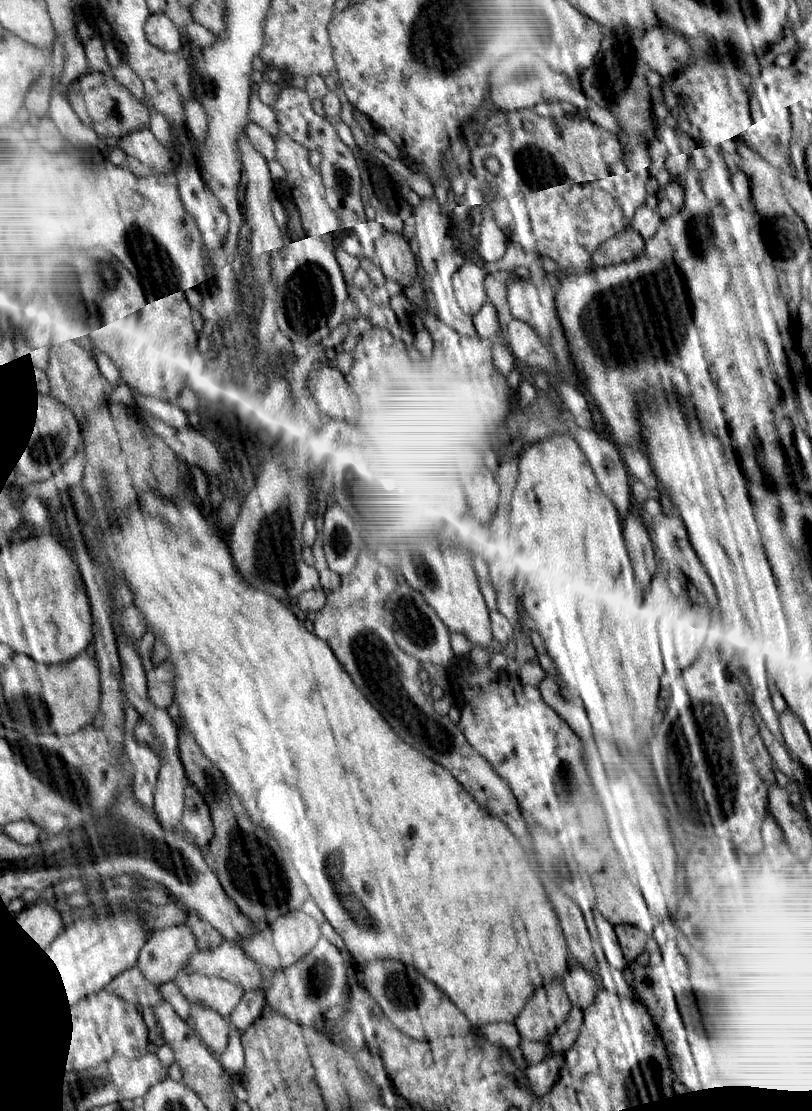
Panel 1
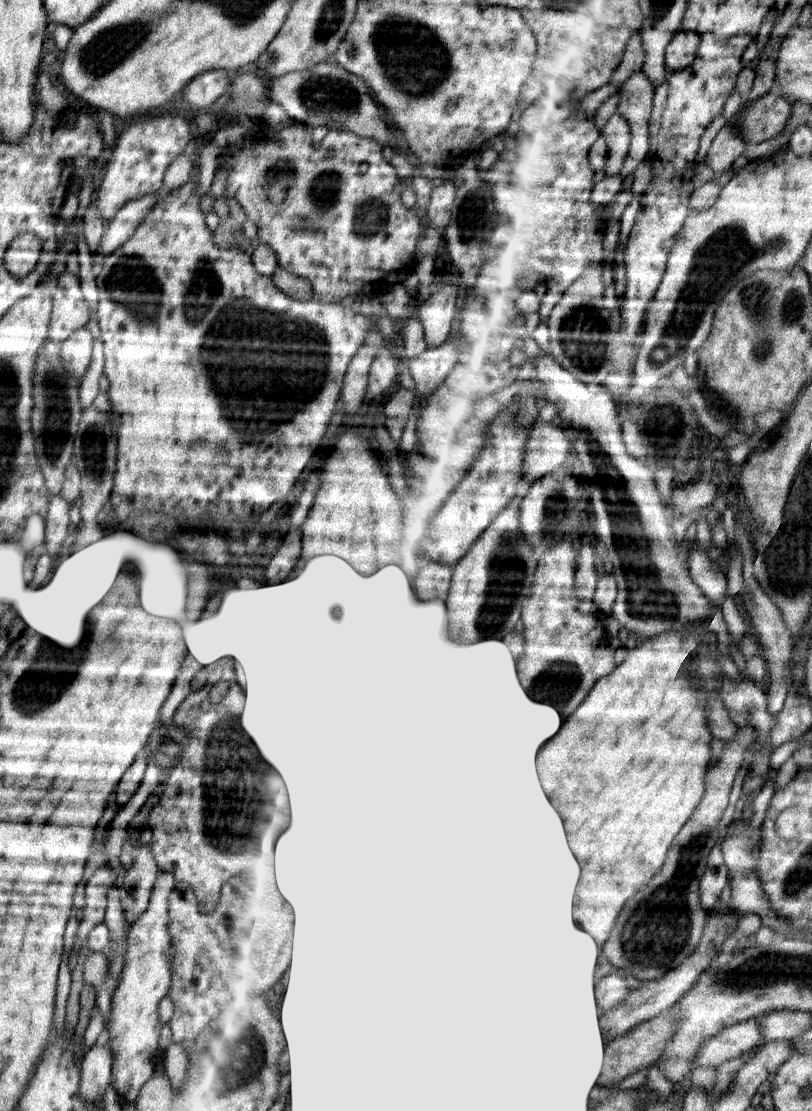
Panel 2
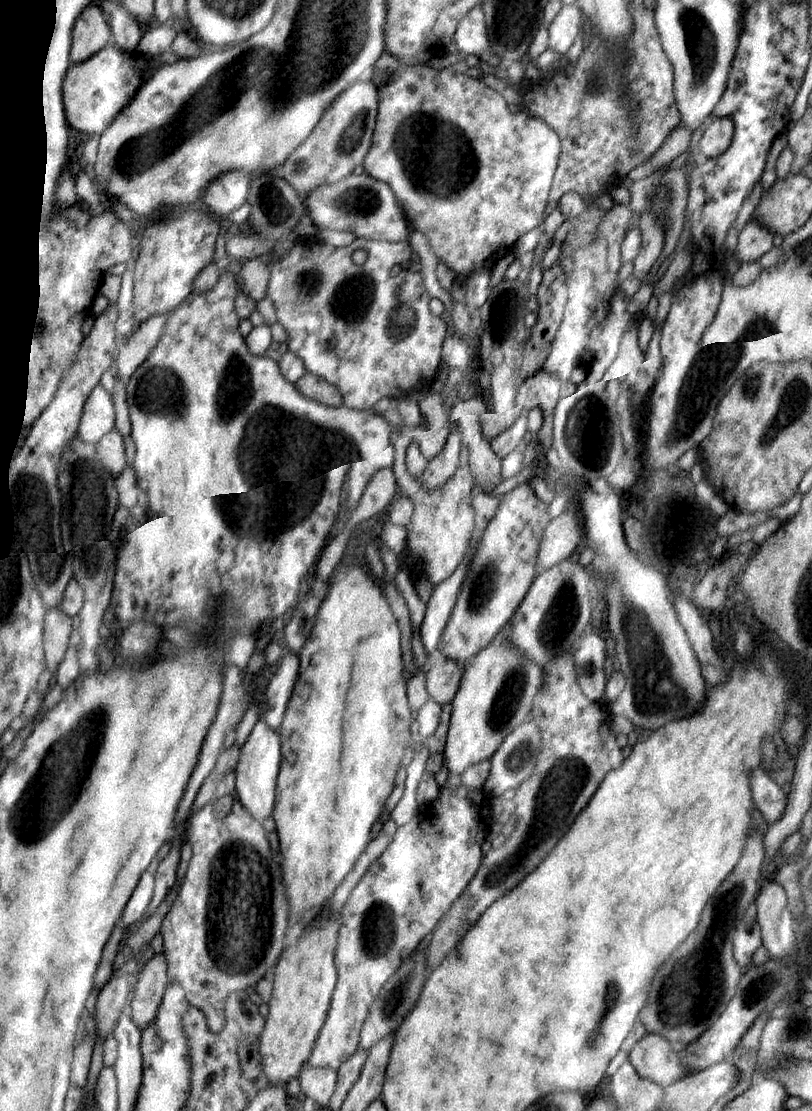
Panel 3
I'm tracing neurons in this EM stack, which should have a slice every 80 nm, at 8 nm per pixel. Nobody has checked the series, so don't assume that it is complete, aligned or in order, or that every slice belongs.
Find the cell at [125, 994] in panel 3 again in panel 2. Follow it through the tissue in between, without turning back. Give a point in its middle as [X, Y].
[96, 886]

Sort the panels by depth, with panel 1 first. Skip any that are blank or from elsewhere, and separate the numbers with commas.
1, 3, 2

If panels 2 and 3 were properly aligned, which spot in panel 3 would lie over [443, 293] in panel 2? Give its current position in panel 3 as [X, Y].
[474, 399]

